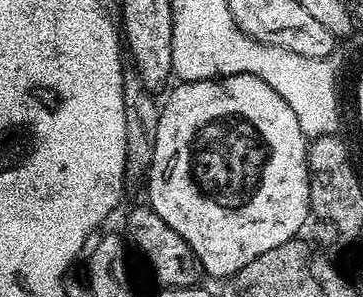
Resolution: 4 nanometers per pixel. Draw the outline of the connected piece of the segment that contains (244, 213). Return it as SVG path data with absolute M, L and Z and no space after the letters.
M236 73L230 77L220 79L202 79L200 81L185 81L177 83L173 90L168 90L169 98L160 106L157 133L154 136L153 161L149 165L147 180L149 179L149 208L171 227L171 231L179 231L183 239L195 251L202 270L213 277L229 279L233 276L234 267L240 267L263 255L263 251L271 251L271 247L284 247L288 241L294 240L303 227L305 211L309 206L305 203L305 183L309 180L309 154L307 152L307 138L299 127L299 119L295 111L284 99L271 88L266 81L250 73Z

